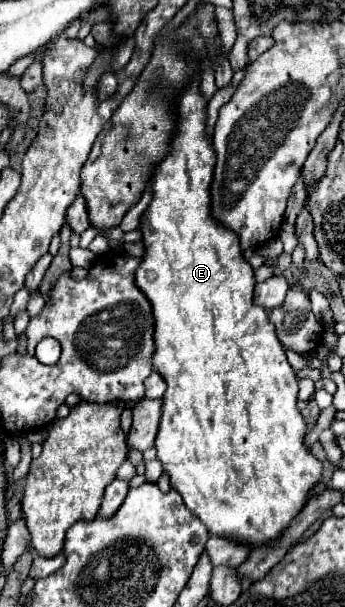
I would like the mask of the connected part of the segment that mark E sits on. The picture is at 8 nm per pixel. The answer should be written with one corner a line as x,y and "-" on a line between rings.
200,74
192,78
188,84
188,90
180,94
178,104
176,104
176,114
178,114
178,126
176,126
176,138
172,140
172,150
170,154
156,166
154,176
152,176
152,190
154,198
150,206
144,212
144,218
140,220
140,228
144,232
144,244
146,244
146,254
142,258
140,268
136,270
136,284
138,288
148,296
152,302
154,318
156,318
156,352
154,352
154,368
160,372
160,376
166,380
168,388
162,398
164,408
162,408
162,420
160,420
160,430
156,438
156,450
158,450
158,460
164,466
164,472
168,472
172,486
180,492
184,498
186,508
208,528
208,534
220,536
234,540
238,544
244,544
248,548
260,548
266,546
282,536
282,532
290,526
292,518
300,514
300,510
306,506
310,492
316,484
322,482
322,472
324,464
312,454
312,450
304,444
304,434
306,434
306,422
298,410
298,380
290,364
286,362
284,356
284,346
280,344
276,336
274,324
270,324
268,314
260,310
260,306
252,306
252,296
254,296
254,272
248,262
242,258
240,242
236,240
236,234
230,230
224,230
222,226
216,226
208,214
208,202
210,202
210,182
212,182
212,168
214,168
214,148
212,142
204,136
206,128
206,100
200,94

